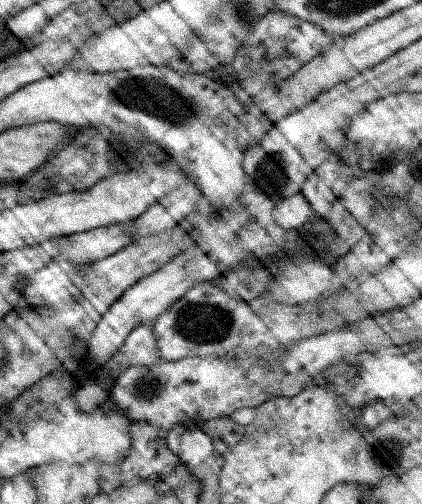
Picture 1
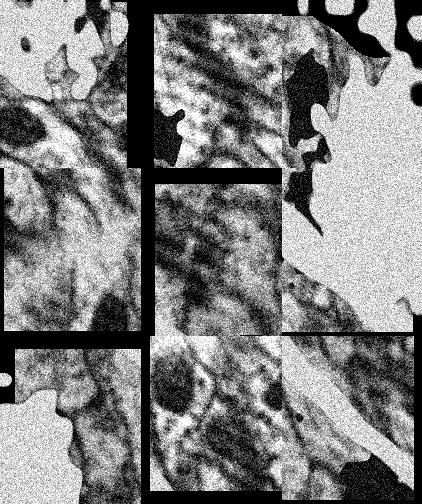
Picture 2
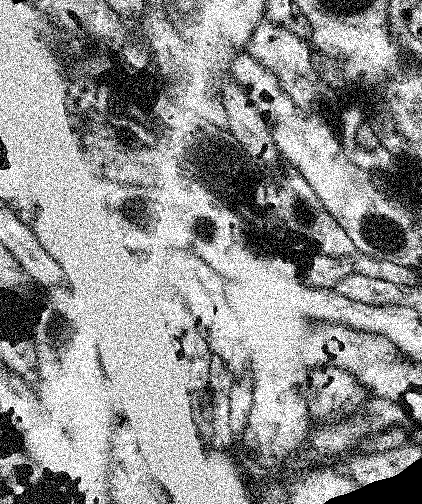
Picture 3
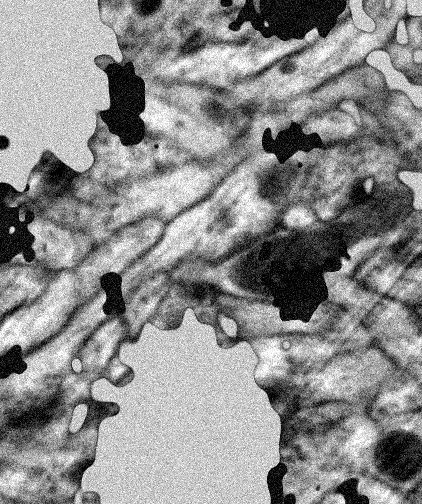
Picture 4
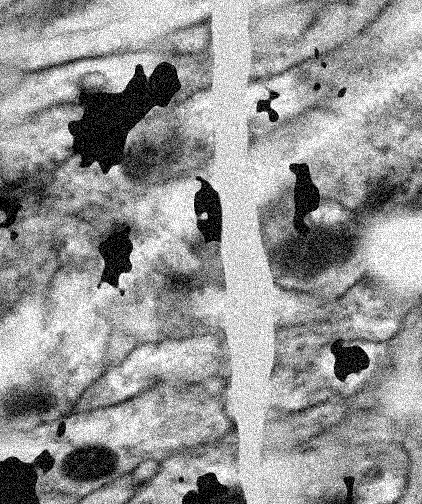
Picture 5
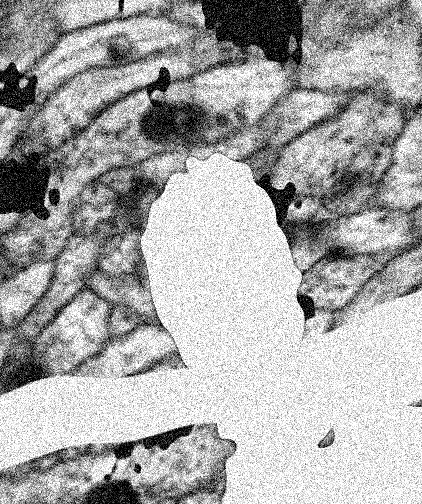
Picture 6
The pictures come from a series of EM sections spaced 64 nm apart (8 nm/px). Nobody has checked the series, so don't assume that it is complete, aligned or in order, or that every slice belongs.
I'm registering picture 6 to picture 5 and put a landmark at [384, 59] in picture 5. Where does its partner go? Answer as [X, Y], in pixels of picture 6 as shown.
[357, 32]

